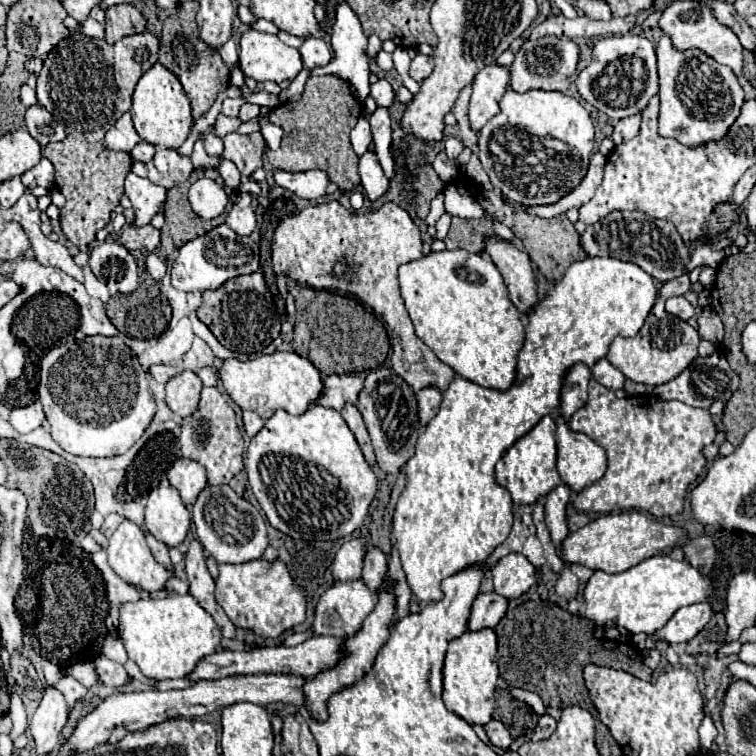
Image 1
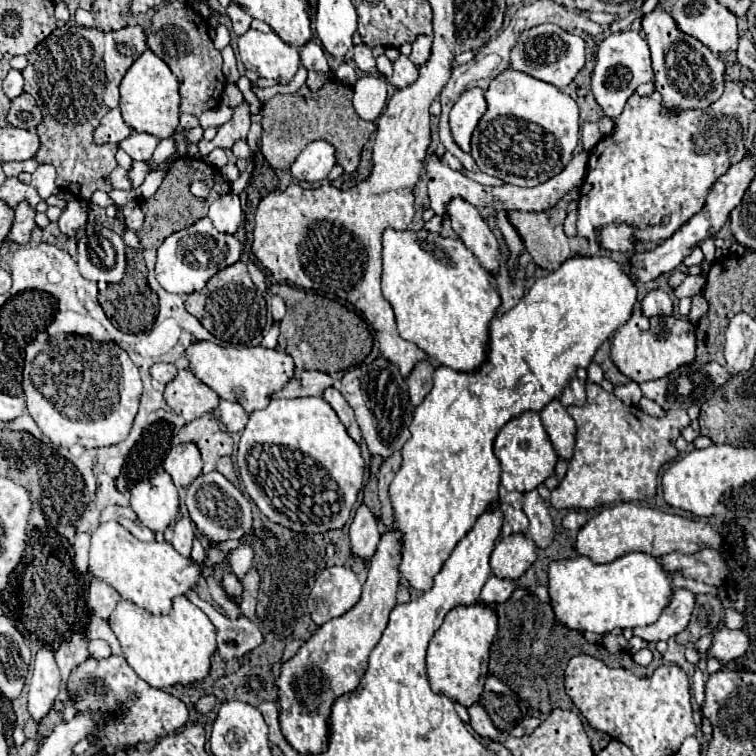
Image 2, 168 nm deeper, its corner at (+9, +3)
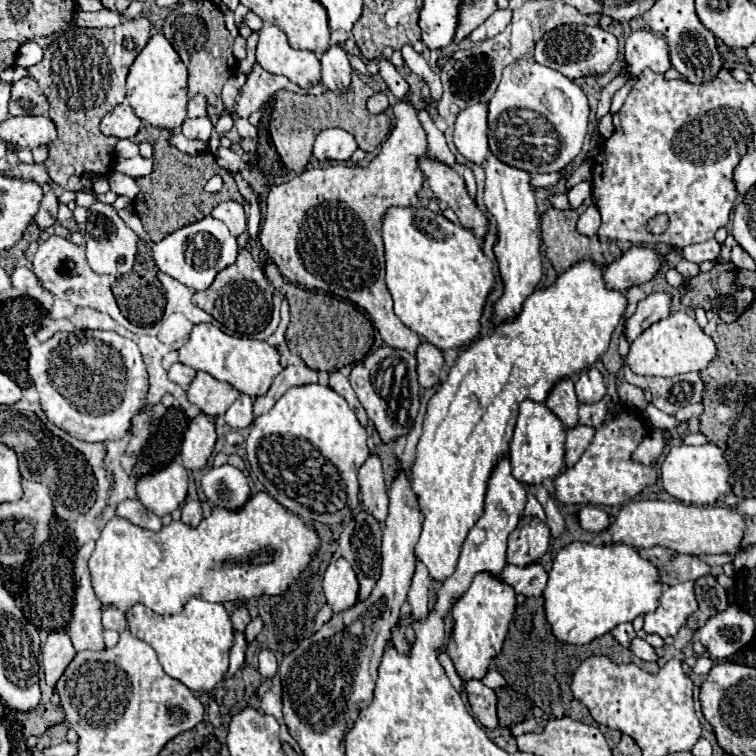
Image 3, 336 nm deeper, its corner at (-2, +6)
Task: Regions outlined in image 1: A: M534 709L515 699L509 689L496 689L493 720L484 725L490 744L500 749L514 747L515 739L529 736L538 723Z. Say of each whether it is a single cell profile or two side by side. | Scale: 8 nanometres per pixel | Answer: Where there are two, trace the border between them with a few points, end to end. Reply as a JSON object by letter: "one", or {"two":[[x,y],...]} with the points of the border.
{"A":{"two":[[493,720],[499,720],[513,739]]}}

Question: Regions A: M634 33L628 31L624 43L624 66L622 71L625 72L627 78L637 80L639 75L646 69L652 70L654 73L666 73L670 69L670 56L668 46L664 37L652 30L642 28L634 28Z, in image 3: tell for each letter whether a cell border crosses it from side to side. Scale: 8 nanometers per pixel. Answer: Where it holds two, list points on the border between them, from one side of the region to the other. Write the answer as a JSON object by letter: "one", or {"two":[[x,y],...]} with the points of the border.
{"A":"one"}

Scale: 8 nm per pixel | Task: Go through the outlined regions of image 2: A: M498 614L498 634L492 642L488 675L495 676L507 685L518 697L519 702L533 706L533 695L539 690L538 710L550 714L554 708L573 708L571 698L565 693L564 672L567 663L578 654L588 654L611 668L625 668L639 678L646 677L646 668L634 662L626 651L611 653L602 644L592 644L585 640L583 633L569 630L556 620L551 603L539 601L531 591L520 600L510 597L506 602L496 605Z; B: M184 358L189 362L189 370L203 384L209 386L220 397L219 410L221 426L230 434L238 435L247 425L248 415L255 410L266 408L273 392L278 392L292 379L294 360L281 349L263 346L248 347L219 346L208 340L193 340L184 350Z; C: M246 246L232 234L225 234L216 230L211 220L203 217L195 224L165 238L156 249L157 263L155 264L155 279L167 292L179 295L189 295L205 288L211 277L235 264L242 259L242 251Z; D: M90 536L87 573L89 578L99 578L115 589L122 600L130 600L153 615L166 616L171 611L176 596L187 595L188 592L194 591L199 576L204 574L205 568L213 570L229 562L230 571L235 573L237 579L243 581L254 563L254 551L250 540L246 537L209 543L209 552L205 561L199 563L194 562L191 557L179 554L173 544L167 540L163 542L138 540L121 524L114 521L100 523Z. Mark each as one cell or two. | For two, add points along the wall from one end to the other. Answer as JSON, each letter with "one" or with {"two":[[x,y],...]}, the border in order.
{"A":"one","B":{"two":[[220,399],[236,401],[247,415]]},"C":"one","D":{"two":[[247,538],[243,544],[236,547],[227,556],[228,561]]}}

